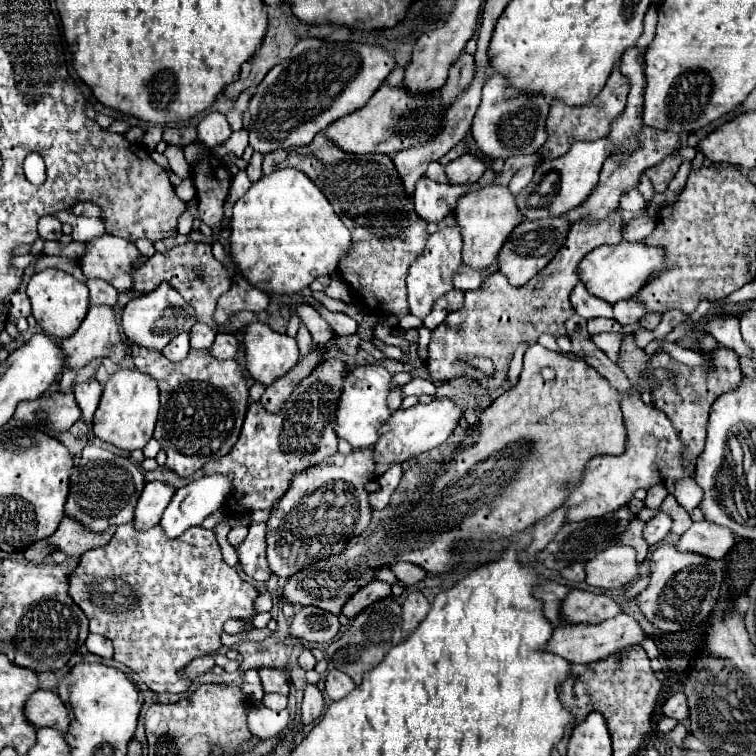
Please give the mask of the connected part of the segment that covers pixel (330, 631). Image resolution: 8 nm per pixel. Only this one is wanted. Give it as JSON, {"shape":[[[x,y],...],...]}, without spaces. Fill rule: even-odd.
{"shape":[[[303,606],[291,620],[291,634],[307,642],[331,642],[339,634],[339,630],[339,618],[317,606]]]}

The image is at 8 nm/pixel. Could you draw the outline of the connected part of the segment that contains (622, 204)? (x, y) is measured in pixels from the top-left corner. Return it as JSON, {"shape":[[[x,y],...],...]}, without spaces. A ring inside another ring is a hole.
{"shape":[[[629,188],[627,192],[623,192],[623,196],[619,198],[619,208],[633,212],[633,214],[641,214],[645,210],[645,200],[639,194],[637,188]]]}

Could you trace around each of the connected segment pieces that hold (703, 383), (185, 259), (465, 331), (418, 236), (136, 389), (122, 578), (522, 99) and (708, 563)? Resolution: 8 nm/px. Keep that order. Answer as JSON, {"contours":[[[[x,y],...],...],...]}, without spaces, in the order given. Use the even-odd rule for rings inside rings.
{"contours":[[[[717,346],[715,352],[711,354],[711,360],[709,360],[707,366],[693,366],[693,368],[691,368],[691,366],[685,366],[685,364],[677,362],[675,358],[671,358],[667,352],[661,350],[661,352],[657,352],[655,356],[651,356],[651,368],[665,368],[665,370],[671,370],[671,372],[677,376],[677,380],[667,380],[667,382],[663,382],[663,384],[653,384],[653,386],[651,386],[653,406],[659,408],[659,412],[663,412],[663,414],[671,420],[671,424],[673,424],[673,428],[675,428],[675,432],[677,432],[681,444],[683,444],[683,456],[685,456],[683,460],[687,460],[687,462],[697,460],[699,454],[703,452],[703,446],[705,446],[705,428],[707,428],[707,416],[709,416],[711,404],[713,404],[721,394],[735,390],[735,388],[739,386],[739,382],[743,380],[743,374],[741,374],[741,370],[739,370],[739,356],[737,356],[731,348]]],[[[185,242],[181,246],[175,246],[171,250],[167,250],[165,254],[157,252],[155,256],[151,256],[143,266],[139,266],[133,274],[135,282],[133,282],[133,292],[153,292],[161,282],[169,282],[197,312],[197,320],[211,324],[217,328],[217,324],[213,322],[213,312],[215,312],[215,304],[217,298],[221,294],[225,294],[231,286],[229,280],[229,272],[223,268],[221,262],[217,262],[211,254],[211,246],[209,244],[197,244],[197,242]],[[195,270],[203,272],[203,278],[195,278]]],[[[617,210],[613,212],[613,216],[609,216],[599,224],[587,224],[587,222],[573,224],[567,234],[569,246],[567,244],[561,246],[561,248],[567,248],[569,252],[557,252],[555,258],[549,262],[549,268],[541,270],[539,276],[535,276],[525,286],[511,288],[511,284],[507,284],[507,278],[501,272],[495,272],[483,280],[481,288],[465,292],[463,308],[447,314],[447,318],[433,330],[431,344],[429,344],[429,360],[427,360],[431,378],[439,382],[453,380],[453,378],[467,378],[467,380],[479,382],[483,388],[487,388],[487,392],[493,392],[507,378],[509,362],[521,342],[537,344],[537,338],[551,330],[553,330],[553,336],[567,336],[565,322],[575,314],[569,304],[569,294],[579,282],[577,266],[597,246],[619,244],[621,228],[623,228],[621,216]],[[461,354],[477,354],[477,356],[491,358],[497,368],[495,378],[485,378],[479,370],[459,360]]],[[[319,134],[303,148],[267,154],[263,160],[263,174],[271,174],[275,166],[307,172],[331,202],[333,210],[341,212],[343,224],[351,230],[351,248],[339,262],[339,272],[361,304],[377,316],[407,316],[405,276],[415,258],[419,258],[419,252],[423,252],[429,234],[427,222],[415,216],[413,204],[403,190],[391,158],[383,154],[347,154]]],[[[121,368],[115,372],[109,382],[103,386],[103,396],[99,408],[93,416],[93,434],[109,442],[121,450],[137,450],[143,448],[153,438],[153,428],[159,414],[159,388],[151,376],[143,376],[143,372],[135,368]]],[[[133,522],[119,526],[105,546],[93,548],[79,558],[79,566],[69,576],[69,594],[85,612],[89,632],[107,636],[115,646],[115,660],[139,674],[153,692],[185,692],[191,680],[185,680],[181,670],[193,658],[217,652],[223,624],[229,618],[253,616],[253,602],[259,596],[251,584],[241,580],[233,566],[223,562],[213,530],[195,526],[175,540],[163,540],[159,526],[137,532]]],[[[499,74],[491,76],[485,86],[483,86],[483,98],[481,104],[477,108],[477,114],[473,118],[473,126],[471,126],[471,138],[475,142],[475,146],[489,158],[497,160],[497,158],[509,158],[509,156],[517,156],[517,154],[535,154],[547,140],[547,132],[545,132],[545,120],[547,120],[547,112],[549,112],[549,100],[545,96],[515,96],[511,100],[505,98],[505,90],[507,90],[507,80]]],[[[661,542],[655,546],[651,554],[651,570],[649,570],[649,586],[639,592],[637,606],[643,616],[661,632],[679,632],[689,630],[711,614],[713,602],[719,596],[723,580],[723,562],[707,560],[703,556],[675,552],[673,544]]]]}

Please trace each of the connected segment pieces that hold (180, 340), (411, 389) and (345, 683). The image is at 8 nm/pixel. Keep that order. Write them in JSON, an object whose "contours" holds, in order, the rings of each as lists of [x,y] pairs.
{"contours":[[[[179,334],[179,336],[175,336],[175,338],[161,350],[161,354],[163,354],[165,358],[173,360],[173,362],[183,360],[183,358],[187,356],[187,352],[189,352],[189,334]]],[[[413,378],[411,382],[407,382],[407,384],[401,388],[403,398],[405,398],[405,396],[420,396],[423,394],[434,396],[435,393],[436,386],[433,384],[433,380],[427,380],[427,378]]],[[[331,670],[325,680],[325,692],[331,696],[331,700],[341,700],[355,688],[355,682],[341,670]]]]}

